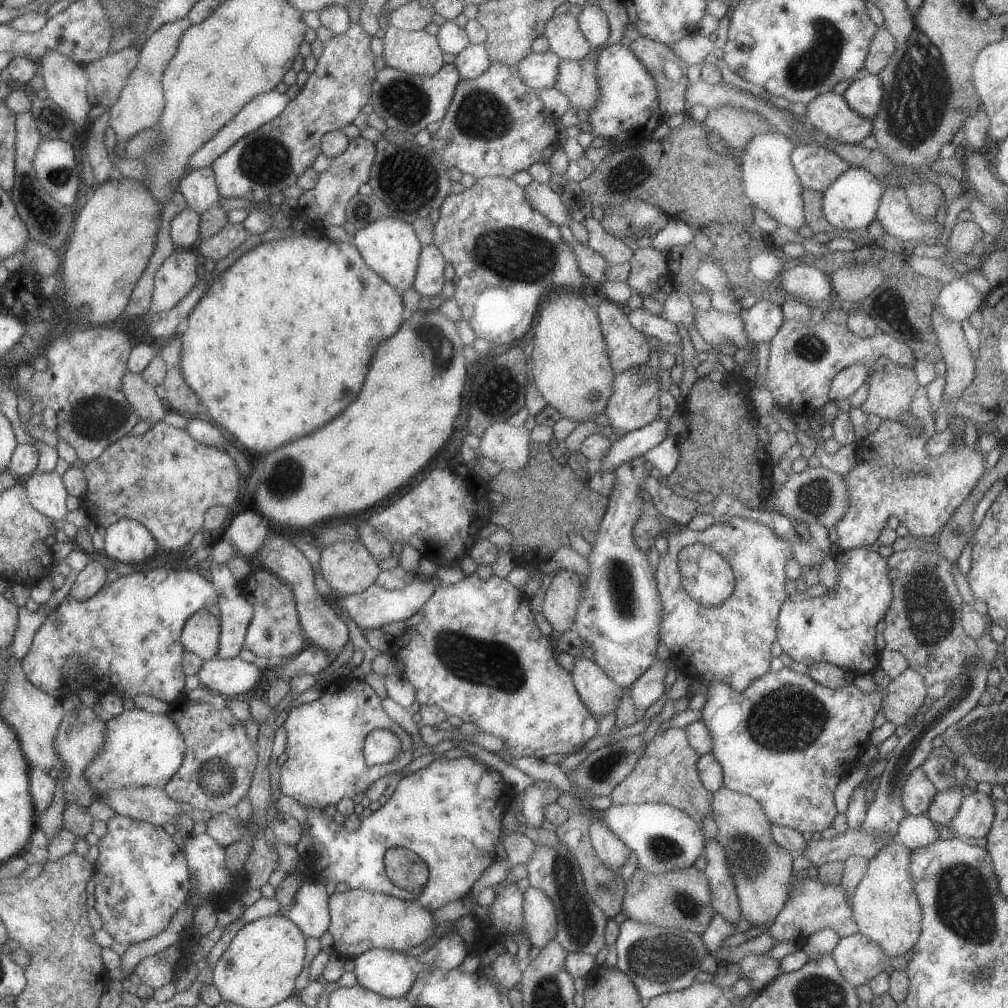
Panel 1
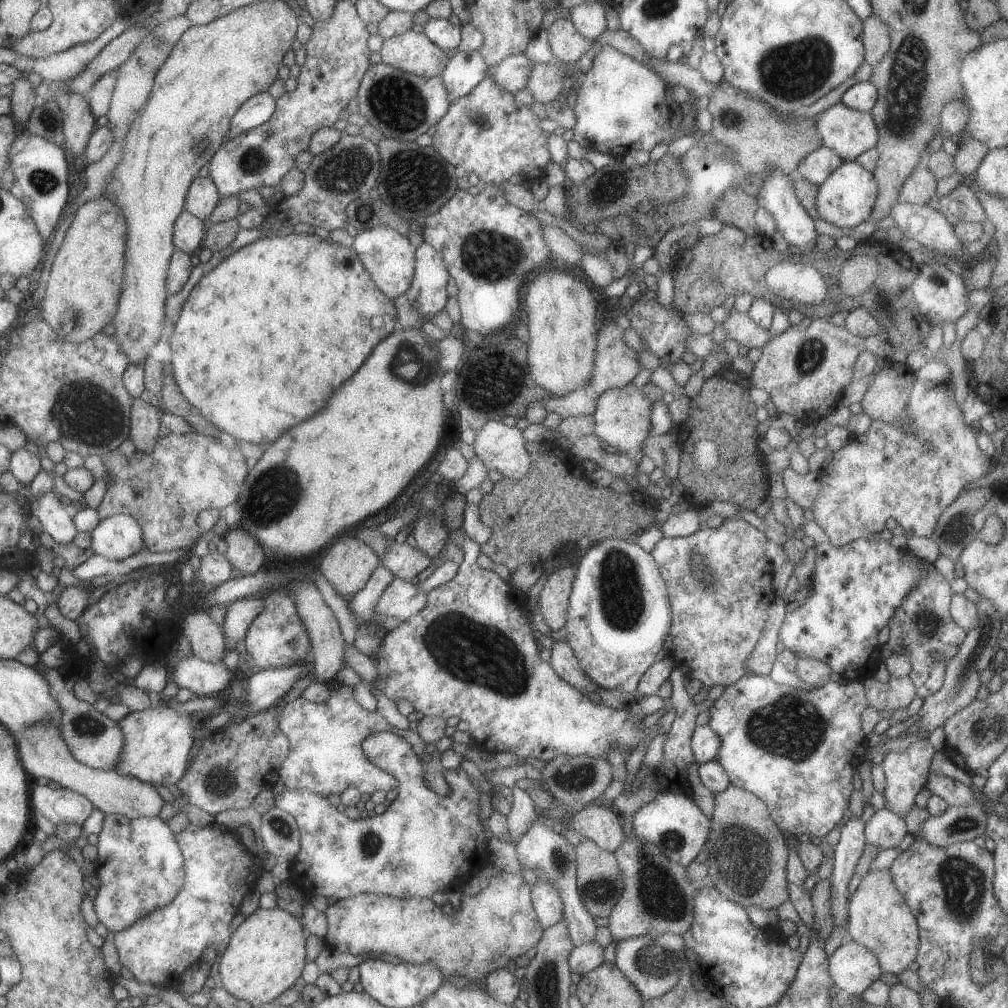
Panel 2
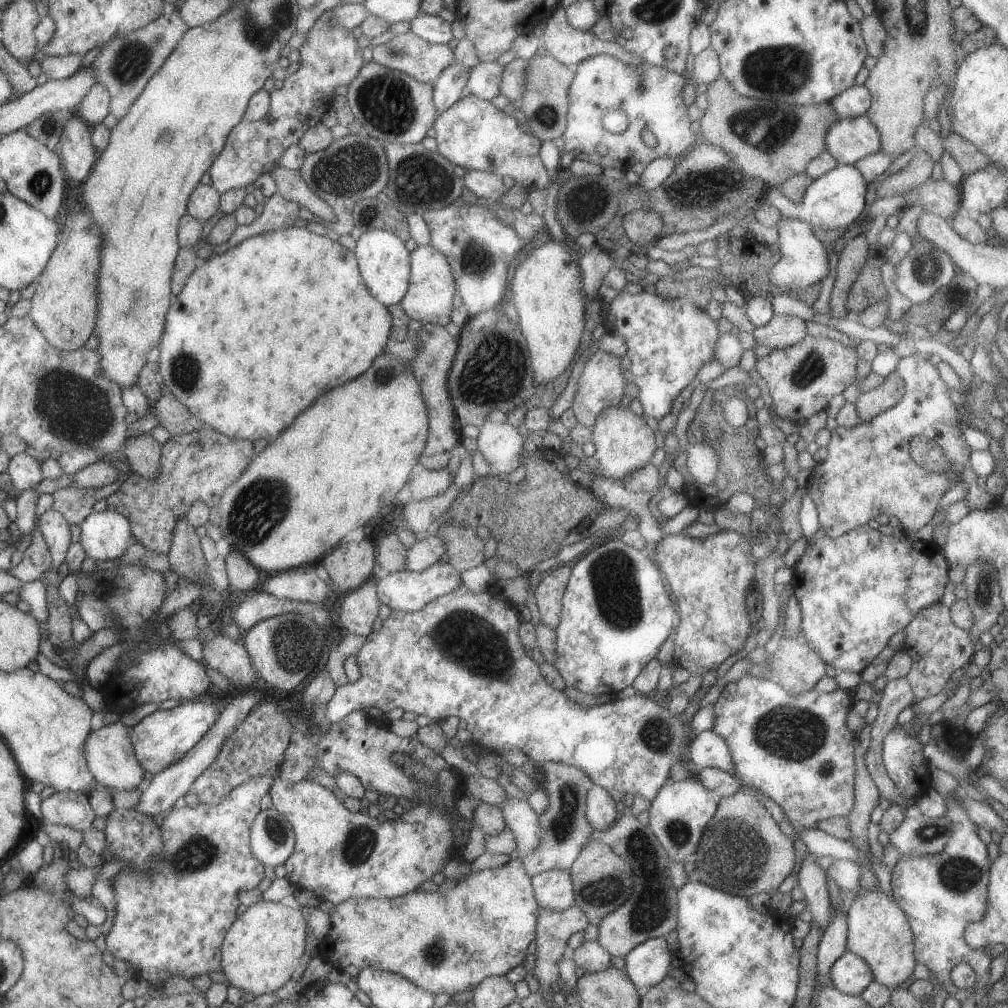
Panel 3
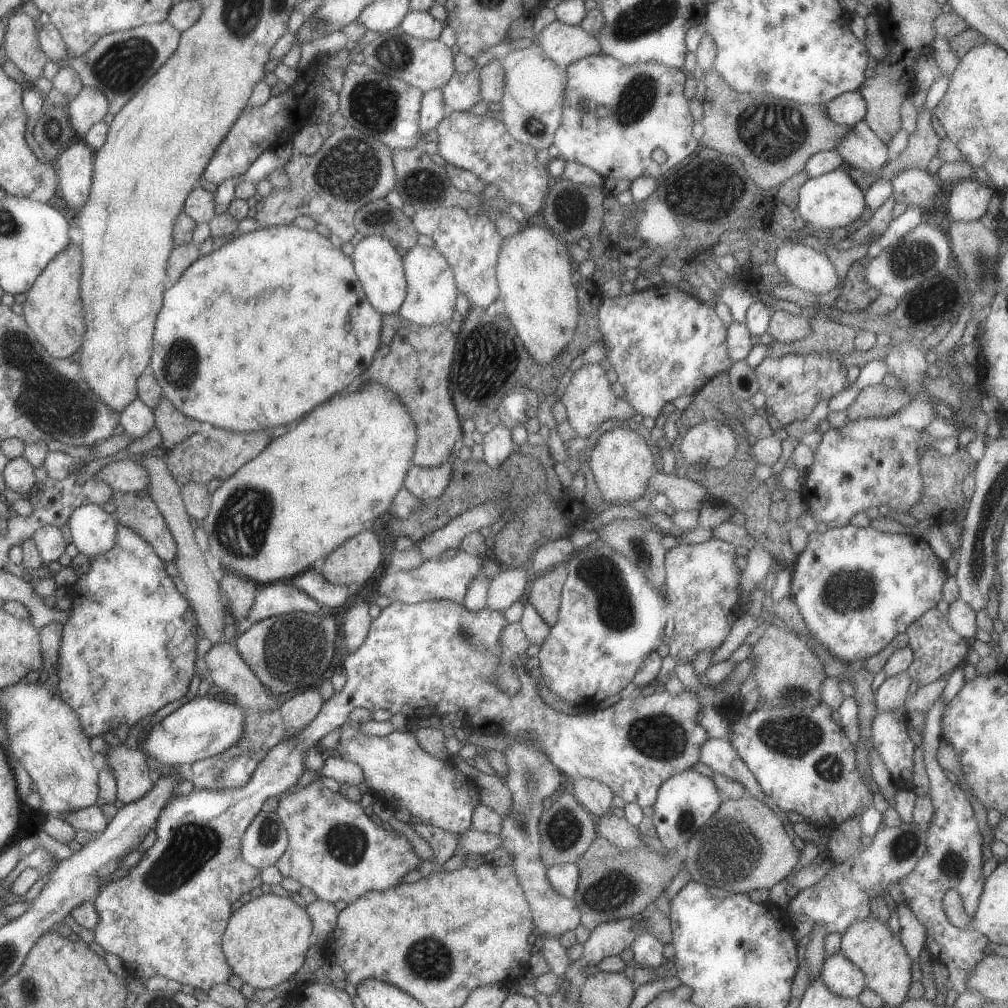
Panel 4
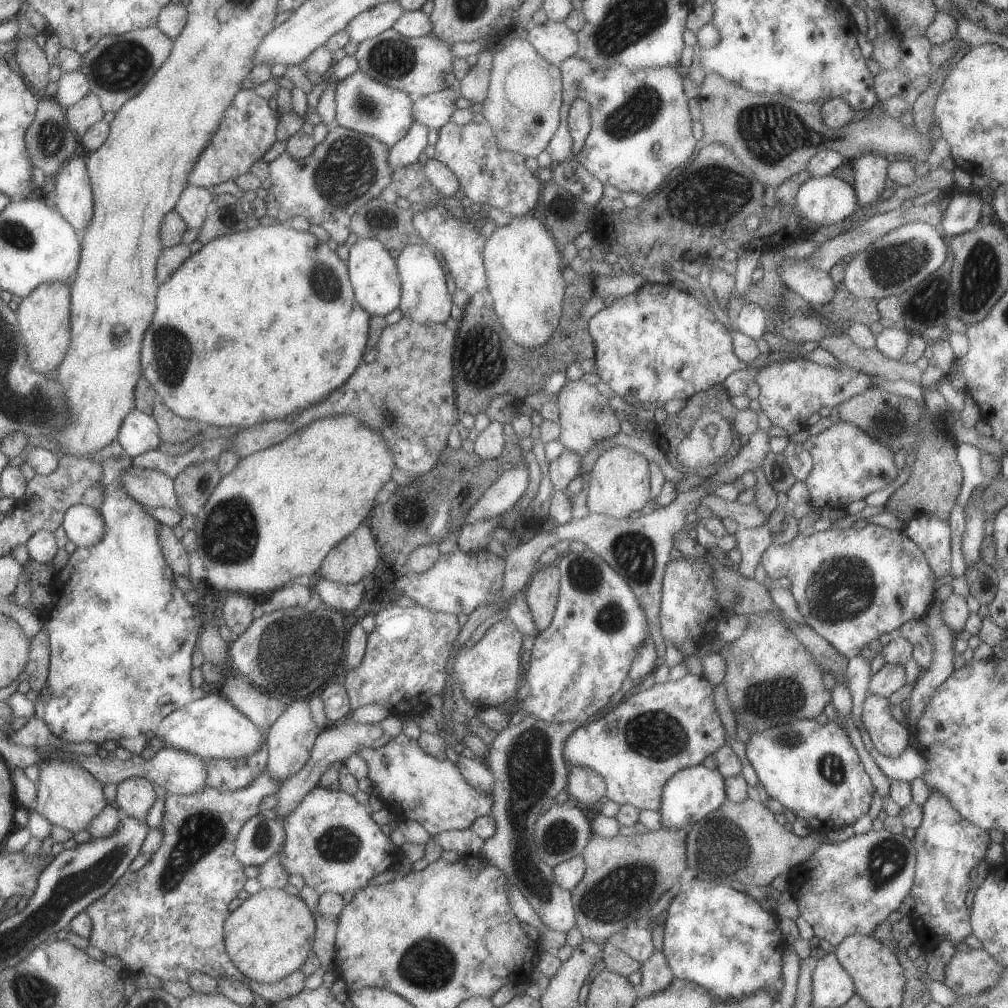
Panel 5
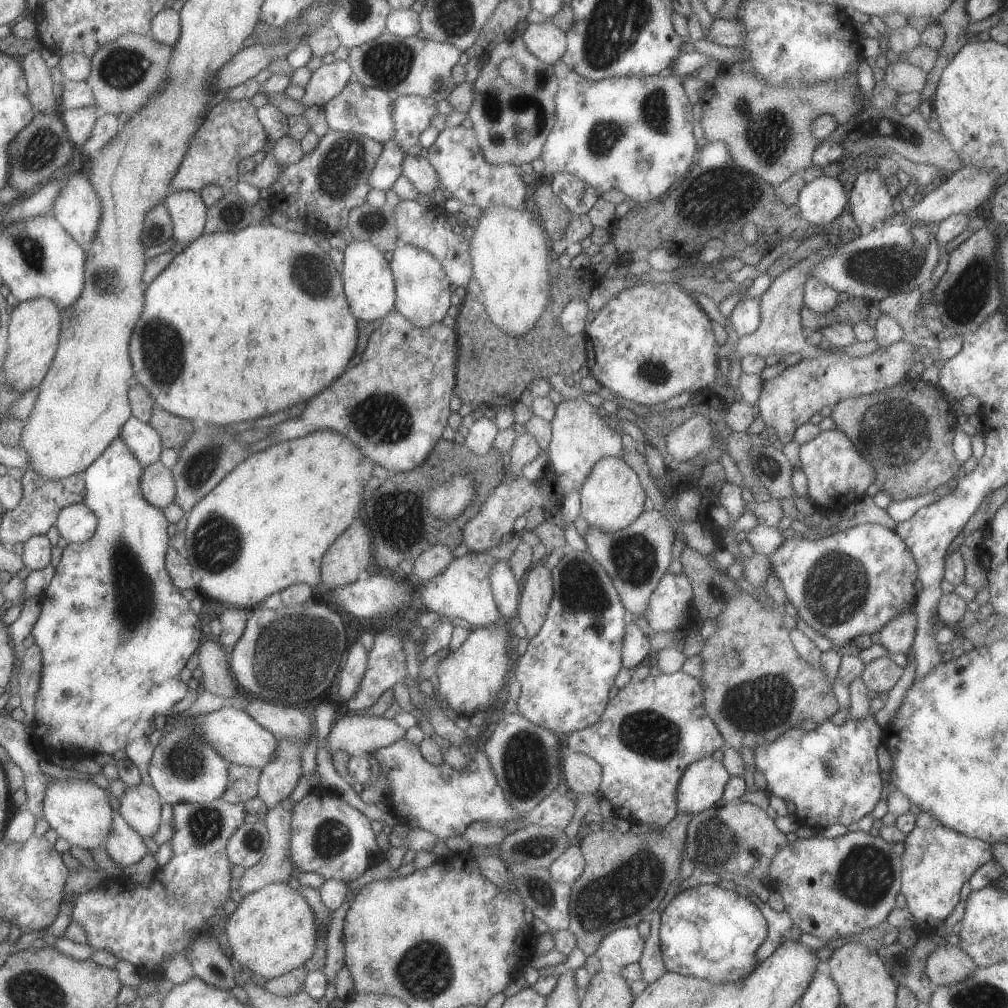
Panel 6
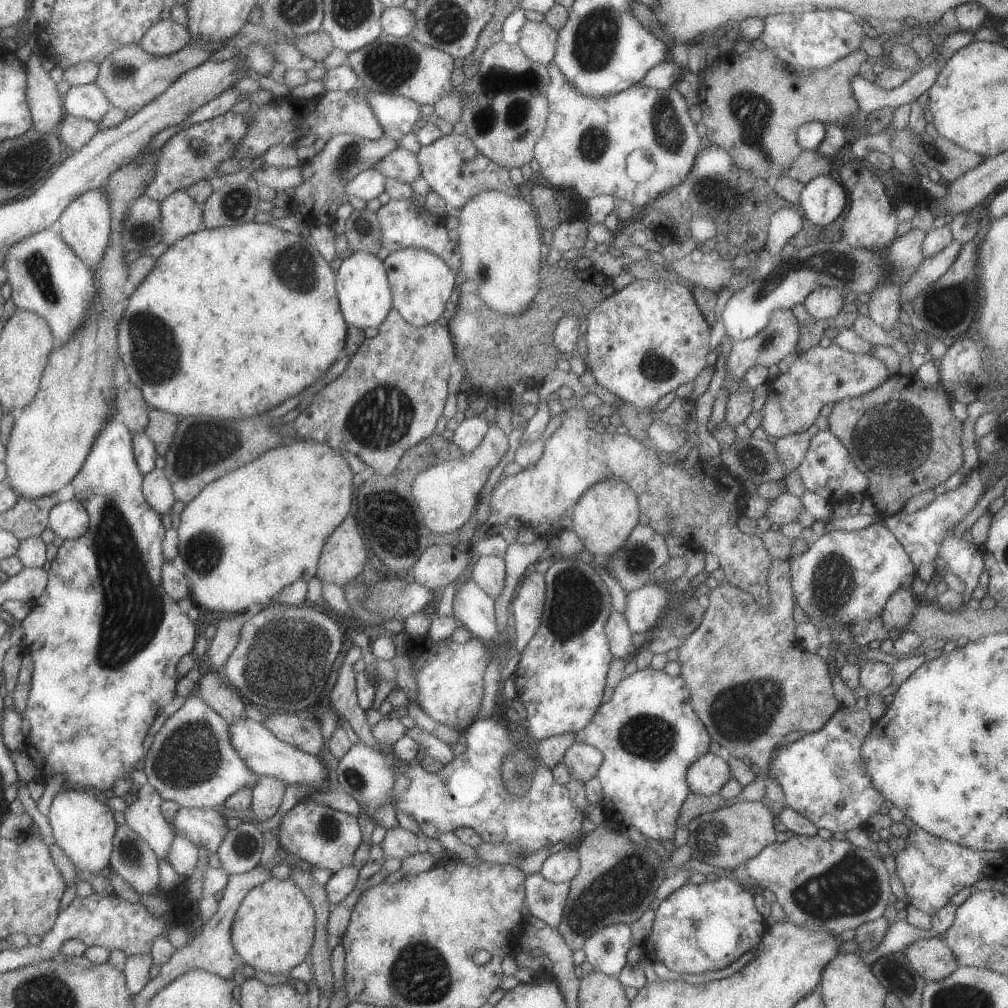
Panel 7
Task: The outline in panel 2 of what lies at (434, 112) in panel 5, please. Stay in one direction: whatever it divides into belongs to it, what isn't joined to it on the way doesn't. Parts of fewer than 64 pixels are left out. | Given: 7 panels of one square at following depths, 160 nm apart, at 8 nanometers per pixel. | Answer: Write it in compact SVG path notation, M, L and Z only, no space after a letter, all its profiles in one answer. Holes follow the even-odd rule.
M517 53L504 58L498 65L489 67L487 75L502 89L515 93L526 85L532 64L524 53Z

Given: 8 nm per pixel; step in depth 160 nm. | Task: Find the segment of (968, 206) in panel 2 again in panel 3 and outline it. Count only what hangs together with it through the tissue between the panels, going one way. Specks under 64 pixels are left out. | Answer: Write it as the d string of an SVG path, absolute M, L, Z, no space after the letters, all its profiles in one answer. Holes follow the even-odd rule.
M929 177L922 185L913 187L903 197L907 205L922 206L922 212L933 213L951 223L960 208L959 184L952 185L945 179L933 182Z

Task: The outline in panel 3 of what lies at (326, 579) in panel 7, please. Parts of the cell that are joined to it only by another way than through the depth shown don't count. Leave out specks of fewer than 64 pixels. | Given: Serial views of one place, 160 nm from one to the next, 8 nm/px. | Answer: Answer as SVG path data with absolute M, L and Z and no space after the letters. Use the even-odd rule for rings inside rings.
M365 536L359 542L339 542L321 561L333 584L342 591L355 589L378 571L376 550Z

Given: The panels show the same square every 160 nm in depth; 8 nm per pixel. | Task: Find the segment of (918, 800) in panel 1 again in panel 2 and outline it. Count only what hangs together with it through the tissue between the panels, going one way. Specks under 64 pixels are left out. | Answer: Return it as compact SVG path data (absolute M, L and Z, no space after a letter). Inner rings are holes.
M923 739L911 745L908 749L903 749L901 752L889 751L885 754L880 765L886 782L882 796L887 810L894 812L902 819L911 810L915 795L921 789L926 788L931 773L929 771L929 762L931 762L934 752L936 751L933 749L933 746L927 739Z

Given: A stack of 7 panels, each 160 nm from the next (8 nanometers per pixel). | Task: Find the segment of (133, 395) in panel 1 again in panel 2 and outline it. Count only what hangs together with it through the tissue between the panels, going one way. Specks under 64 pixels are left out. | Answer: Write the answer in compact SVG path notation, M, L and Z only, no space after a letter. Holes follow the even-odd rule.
M142 395L132 400L130 408L130 434L136 449L147 452L159 438L161 409L149 403L148 396Z

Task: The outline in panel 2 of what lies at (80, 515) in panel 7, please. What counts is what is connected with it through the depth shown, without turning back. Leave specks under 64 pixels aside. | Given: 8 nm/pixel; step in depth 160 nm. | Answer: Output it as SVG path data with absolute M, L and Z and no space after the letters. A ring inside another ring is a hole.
M123 513L99 520L89 534L94 554L111 560L125 560L144 546L140 524Z

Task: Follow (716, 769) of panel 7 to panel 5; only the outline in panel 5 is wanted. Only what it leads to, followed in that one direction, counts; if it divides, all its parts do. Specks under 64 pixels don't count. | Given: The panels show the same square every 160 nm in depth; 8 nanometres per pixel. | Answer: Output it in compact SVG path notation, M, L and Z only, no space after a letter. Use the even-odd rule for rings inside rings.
M702 763L675 772L665 782L661 791L661 806L657 810L661 817L661 828L669 828L669 830L683 828L687 832L692 824L699 822L709 812L717 810L727 799L723 779L717 770L709 770Z

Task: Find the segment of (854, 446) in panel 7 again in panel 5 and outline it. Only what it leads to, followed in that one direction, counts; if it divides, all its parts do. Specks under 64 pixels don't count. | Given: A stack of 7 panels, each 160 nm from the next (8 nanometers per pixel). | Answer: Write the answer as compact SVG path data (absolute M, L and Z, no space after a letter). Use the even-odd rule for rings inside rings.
M873 386L841 402L837 410L839 421L861 428L861 432L879 440L894 454L902 450L907 455L915 448L910 476L887 500L883 507L885 512L896 514L906 522L917 513L928 513L948 522L960 492L962 469L955 458L957 443L950 435L954 430L943 417L931 414L925 404L918 405L911 398L890 394Z

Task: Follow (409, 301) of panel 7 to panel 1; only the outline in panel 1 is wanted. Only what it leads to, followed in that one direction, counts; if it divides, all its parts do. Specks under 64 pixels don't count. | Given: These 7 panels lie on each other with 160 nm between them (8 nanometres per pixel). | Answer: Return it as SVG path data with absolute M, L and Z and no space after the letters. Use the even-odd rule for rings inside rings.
M422 245L411 287L425 299L442 292L443 265L445 262L446 260L435 245Z

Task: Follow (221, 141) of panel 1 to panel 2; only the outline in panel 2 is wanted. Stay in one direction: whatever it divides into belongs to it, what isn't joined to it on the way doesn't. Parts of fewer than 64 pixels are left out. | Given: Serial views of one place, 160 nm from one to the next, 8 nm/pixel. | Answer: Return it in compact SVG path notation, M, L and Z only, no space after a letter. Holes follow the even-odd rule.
M267 91L254 94L237 108L231 116L228 126L228 134L225 139L230 139L232 134L247 132L267 122L276 107L276 100Z

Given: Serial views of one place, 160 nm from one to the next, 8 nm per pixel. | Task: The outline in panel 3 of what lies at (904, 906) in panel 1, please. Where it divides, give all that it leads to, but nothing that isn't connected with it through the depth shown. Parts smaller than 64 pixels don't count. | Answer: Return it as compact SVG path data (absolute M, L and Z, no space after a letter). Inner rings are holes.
M878 884L872 889L859 888L849 904L846 917L846 948L869 965L875 981L891 989L911 976L916 963L913 935L905 913L891 895Z

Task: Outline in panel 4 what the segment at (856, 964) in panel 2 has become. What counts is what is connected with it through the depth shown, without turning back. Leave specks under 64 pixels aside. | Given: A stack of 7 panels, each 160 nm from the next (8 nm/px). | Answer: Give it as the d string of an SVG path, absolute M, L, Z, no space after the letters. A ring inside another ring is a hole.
M841 952L826 955L819 975L831 992L842 997L856 998L866 988L861 969Z

